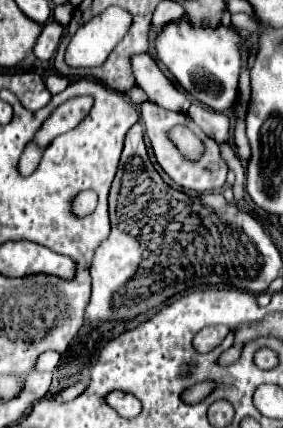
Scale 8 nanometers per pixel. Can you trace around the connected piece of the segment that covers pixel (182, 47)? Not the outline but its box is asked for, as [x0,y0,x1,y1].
[155,17,247,111]

